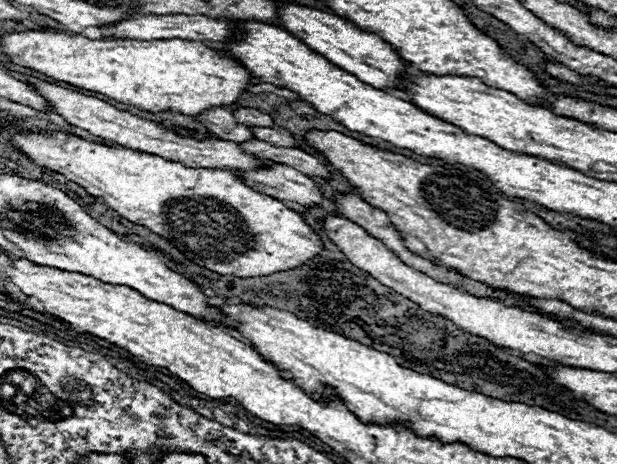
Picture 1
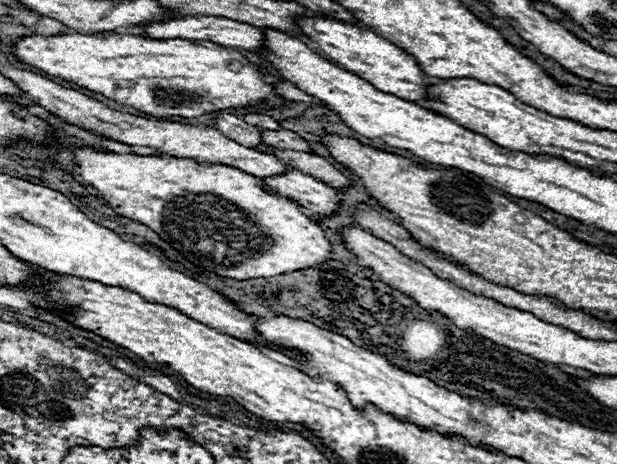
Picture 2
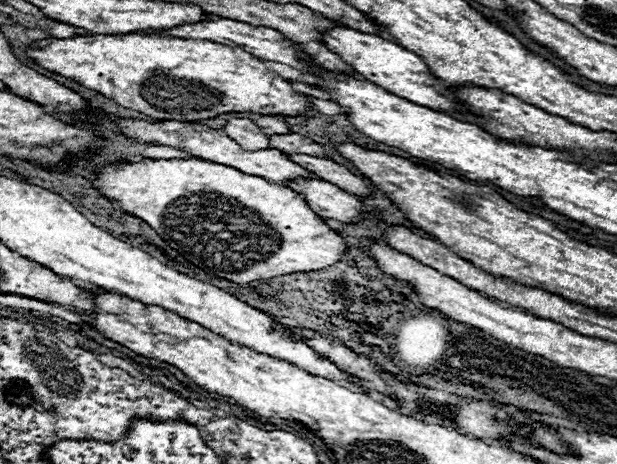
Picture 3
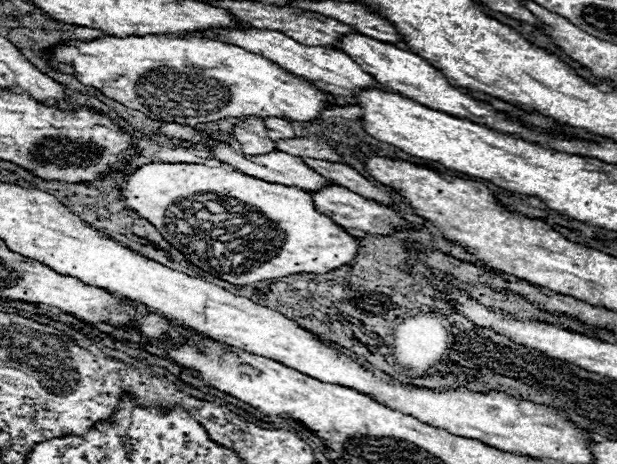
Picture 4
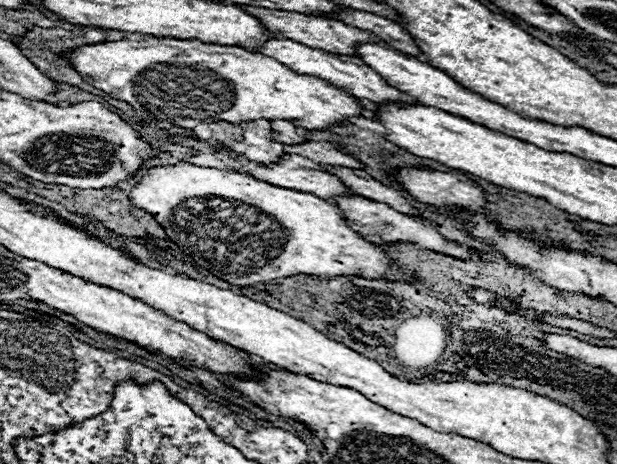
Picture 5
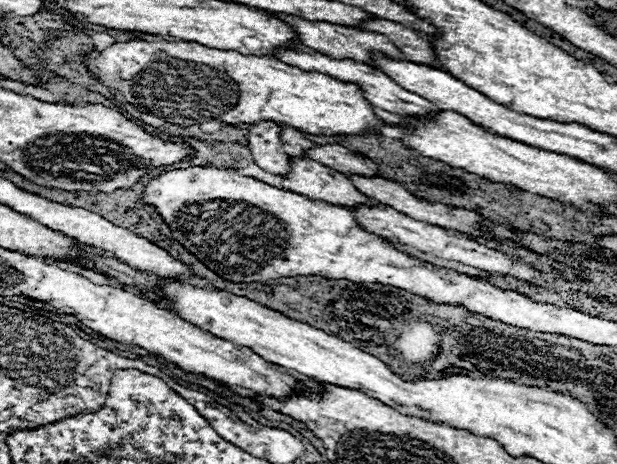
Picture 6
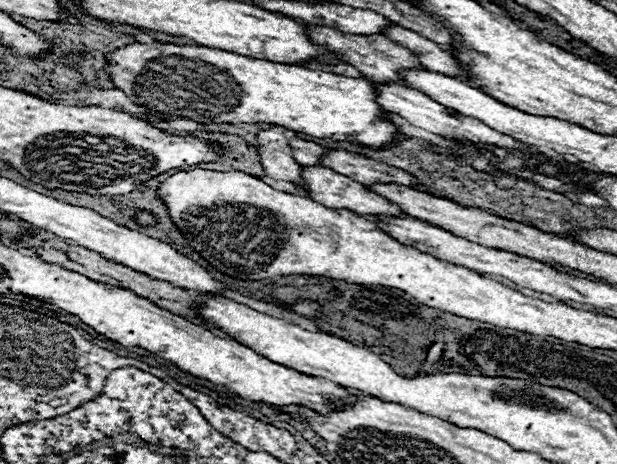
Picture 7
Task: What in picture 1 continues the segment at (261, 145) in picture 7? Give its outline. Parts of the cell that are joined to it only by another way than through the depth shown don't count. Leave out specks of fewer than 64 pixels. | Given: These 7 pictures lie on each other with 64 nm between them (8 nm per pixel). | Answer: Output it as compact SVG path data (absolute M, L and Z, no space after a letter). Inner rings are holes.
M224 106L208 108L206 112L194 116L208 132L216 134L218 138L232 140L232 142L244 142L252 138L252 132L248 126L234 120L234 116Z

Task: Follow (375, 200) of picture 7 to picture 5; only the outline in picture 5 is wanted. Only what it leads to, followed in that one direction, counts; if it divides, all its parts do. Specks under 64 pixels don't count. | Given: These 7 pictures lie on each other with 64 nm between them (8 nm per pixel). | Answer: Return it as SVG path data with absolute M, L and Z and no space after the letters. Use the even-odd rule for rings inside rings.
M284 154L276 164L258 164L250 176L278 184L282 188L298 188L298 192L314 192L314 196L330 198L336 194L352 194L336 176L322 172L318 164L298 154Z

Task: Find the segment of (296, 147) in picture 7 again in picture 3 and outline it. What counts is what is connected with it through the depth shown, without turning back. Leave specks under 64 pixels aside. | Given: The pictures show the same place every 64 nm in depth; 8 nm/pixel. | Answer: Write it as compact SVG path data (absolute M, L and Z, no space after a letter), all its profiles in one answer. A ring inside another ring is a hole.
M260 116L258 120L254 120L266 134L286 134L290 132L288 130L288 124L284 124L280 118L276 116Z

